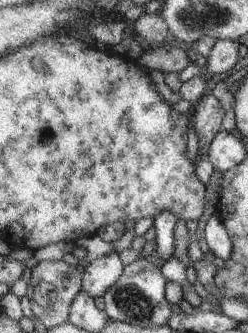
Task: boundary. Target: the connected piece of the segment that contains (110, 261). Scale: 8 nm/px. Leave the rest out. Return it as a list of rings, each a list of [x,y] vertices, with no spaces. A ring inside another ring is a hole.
[[[112,252],[87,264],[82,275],[82,290],[92,298],[98,298],[112,289],[124,272],[124,264],[119,253]]]

